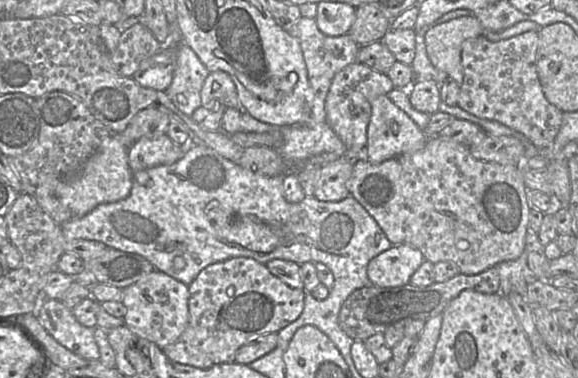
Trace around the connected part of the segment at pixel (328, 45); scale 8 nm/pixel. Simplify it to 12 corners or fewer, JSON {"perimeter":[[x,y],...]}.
{"perimeter":[[314,18],[288,31],[303,52],[313,92],[309,125],[326,122],[333,77],[357,62],[347,33],[328,36]]}

